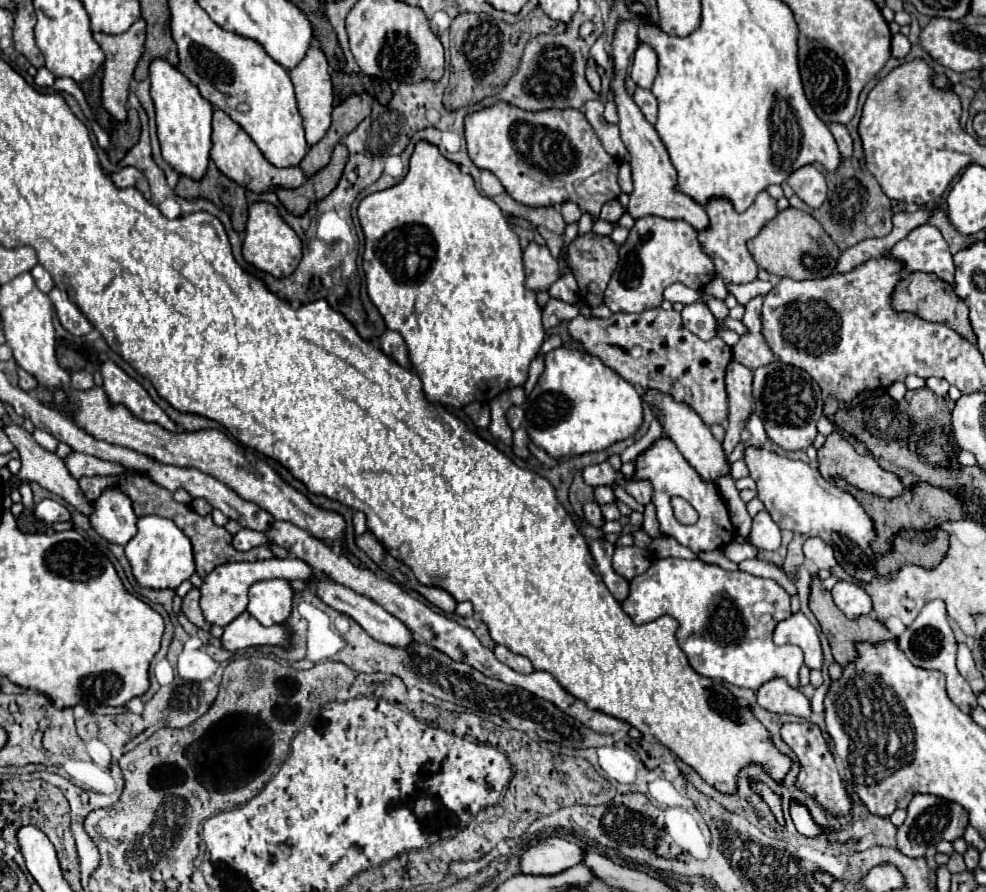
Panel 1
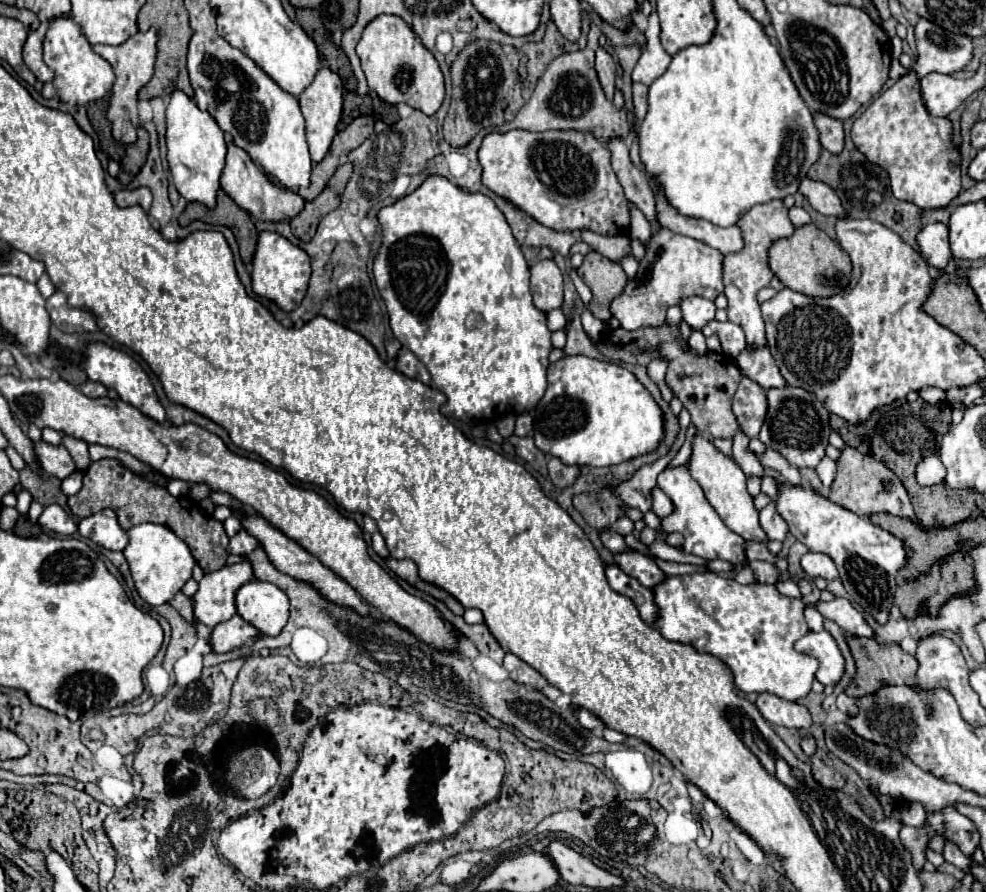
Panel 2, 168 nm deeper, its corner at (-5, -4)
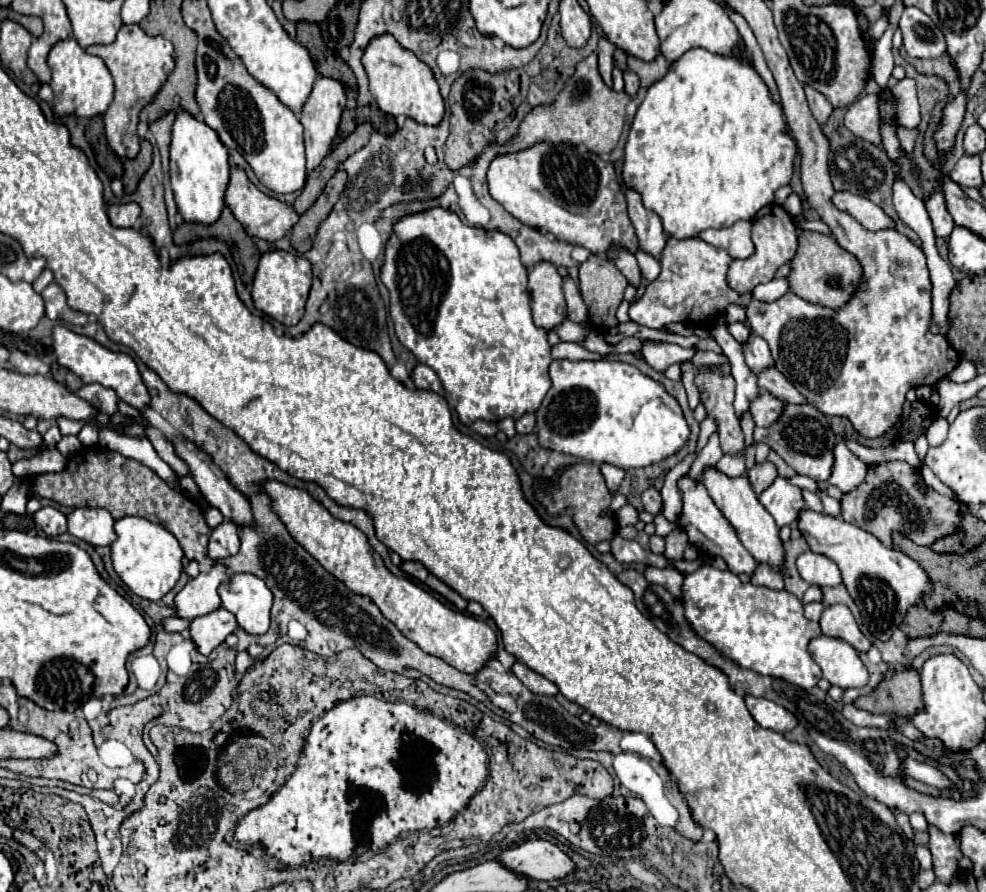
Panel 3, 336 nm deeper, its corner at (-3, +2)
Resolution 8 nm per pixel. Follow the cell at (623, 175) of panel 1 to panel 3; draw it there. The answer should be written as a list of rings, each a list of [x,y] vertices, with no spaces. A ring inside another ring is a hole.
[[[638,251],[636,259],[638,259],[640,271],[642,271],[642,275],[644,275],[646,281],[654,281],[660,275],[660,263],[654,257],[648,257],[648,253],[640,253]]]

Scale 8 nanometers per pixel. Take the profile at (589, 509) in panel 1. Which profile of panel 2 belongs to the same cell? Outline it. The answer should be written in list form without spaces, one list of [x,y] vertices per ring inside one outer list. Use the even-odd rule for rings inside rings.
[[[608,529],[608,531],[600,531],[600,539],[604,543],[604,547],[608,547],[612,553],[622,553],[622,551],[628,551],[626,543],[624,543],[624,537],[618,535],[616,531]]]

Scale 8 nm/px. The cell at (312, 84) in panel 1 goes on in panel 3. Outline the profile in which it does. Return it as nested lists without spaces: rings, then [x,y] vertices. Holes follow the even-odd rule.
[[[318,77],[314,83],[314,89],[308,97],[308,101],[304,103],[304,109],[300,113],[300,123],[304,127],[304,143],[306,143],[306,169],[312,171],[320,165],[320,161],[328,155],[332,141],[338,133],[338,125],[340,125],[340,117],[346,105],[346,93],[344,87],[330,77]]]

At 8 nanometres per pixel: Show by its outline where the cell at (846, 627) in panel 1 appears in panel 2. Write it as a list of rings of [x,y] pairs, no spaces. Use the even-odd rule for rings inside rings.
[[[854,635],[846,637],[846,641],[848,641],[848,647],[856,661],[856,675],[846,689],[846,695],[856,699],[858,695],[874,693],[880,685],[886,685],[886,683],[890,683],[890,685],[914,685],[916,683],[918,663],[900,645],[896,645],[896,643],[880,645],[876,641],[876,637],[854,637]]]

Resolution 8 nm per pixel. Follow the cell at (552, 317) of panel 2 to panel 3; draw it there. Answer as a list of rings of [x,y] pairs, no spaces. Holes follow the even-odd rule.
[[[568,319],[562,325],[558,325],[554,331],[558,333],[558,337],[562,341],[568,341],[568,343],[582,343],[586,339],[586,335],[590,333],[590,329],[586,325],[576,325]]]

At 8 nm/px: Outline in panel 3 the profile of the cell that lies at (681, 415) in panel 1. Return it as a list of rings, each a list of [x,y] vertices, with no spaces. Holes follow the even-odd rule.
[[[706,469],[704,471],[704,487],[708,489],[712,501],[716,503],[716,507],[722,511],[722,515],[732,523],[732,527],[736,529],[742,545],[750,551],[750,555],[758,561],[758,563],[766,563],[778,571],[782,571],[784,567],[784,547],[780,541],[780,529],[774,523],[772,515],[760,505],[756,493],[752,493],[752,487],[748,485],[748,477],[736,477],[730,479],[724,473],[720,473],[718,469]]]

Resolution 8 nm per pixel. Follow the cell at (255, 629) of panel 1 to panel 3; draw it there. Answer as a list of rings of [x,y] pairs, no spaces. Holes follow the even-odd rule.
[[[216,609],[208,615],[196,617],[190,621],[188,635],[194,641],[198,653],[208,655],[214,647],[218,647],[234,629],[236,629],[236,617],[228,613],[226,609]]]

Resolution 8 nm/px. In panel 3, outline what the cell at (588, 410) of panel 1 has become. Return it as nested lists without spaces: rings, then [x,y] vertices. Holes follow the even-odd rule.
[[[552,361],[552,389],[536,411],[536,431],[542,447],[568,453],[592,463],[610,463],[620,469],[646,467],[664,461],[678,453],[690,435],[690,427],[682,415],[678,401],[664,389],[662,383],[640,373],[634,365],[622,361]]]

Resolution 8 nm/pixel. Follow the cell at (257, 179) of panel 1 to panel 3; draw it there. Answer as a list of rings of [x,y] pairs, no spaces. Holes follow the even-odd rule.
[[[232,167],[232,175],[230,175],[230,185],[228,185],[228,191],[226,191],[226,207],[232,211],[232,215],[242,223],[244,231],[250,235],[250,237],[256,237],[256,239],[264,239],[268,243],[274,243],[278,239],[282,239],[298,221],[298,213],[276,201],[276,199],[270,199],[268,195],[264,195],[262,191],[258,191],[246,177],[246,173],[240,169],[240,167]]]

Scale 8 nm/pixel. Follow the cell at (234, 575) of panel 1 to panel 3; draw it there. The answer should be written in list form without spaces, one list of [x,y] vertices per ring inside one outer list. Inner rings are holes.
[[[216,563],[208,573],[200,573],[198,577],[190,579],[174,599],[176,617],[194,619],[216,611],[220,607],[220,595],[216,589],[226,579],[228,577],[222,563]]]

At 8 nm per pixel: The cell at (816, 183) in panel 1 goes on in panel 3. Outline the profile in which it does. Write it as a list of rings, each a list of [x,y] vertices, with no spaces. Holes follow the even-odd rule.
[[[838,191],[834,197],[832,197],[834,205],[852,215],[864,229],[868,231],[880,231],[880,229],[896,229],[896,223],[892,217],[888,217],[884,213],[882,207],[878,207],[876,203],[872,203],[870,199],[866,197],[860,197],[860,195],[854,195],[850,191]]]

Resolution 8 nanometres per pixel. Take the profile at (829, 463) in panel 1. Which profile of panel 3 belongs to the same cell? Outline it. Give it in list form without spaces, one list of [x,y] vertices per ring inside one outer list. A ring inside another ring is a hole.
[[[890,461],[890,463],[870,465],[868,475],[860,483],[860,487],[842,497],[842,519],[872,533],[876,539],[882,541],[882,545],[890,549],[894,549],[892,533],[902,533],[904,537],[912,539],[916,545],[930,547],[938,539],[962,531],[960,503],[952,501],[950,497],[938,495],[928,485],[926,489],[922,487],[924,487],[922,477],[918,475],[918,469],[912,467],[910,463]],[[918,479],[920,479],[920,489],[918,489]]]

